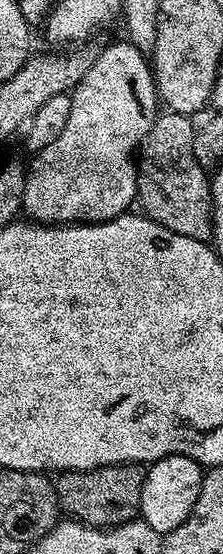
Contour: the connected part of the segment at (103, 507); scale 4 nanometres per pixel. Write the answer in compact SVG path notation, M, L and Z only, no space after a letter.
M111 463L85 471L61 471L54 479L59 510L87 527L111 529L119 523L128 523L140 513L144 473L145 468L138 463Z

